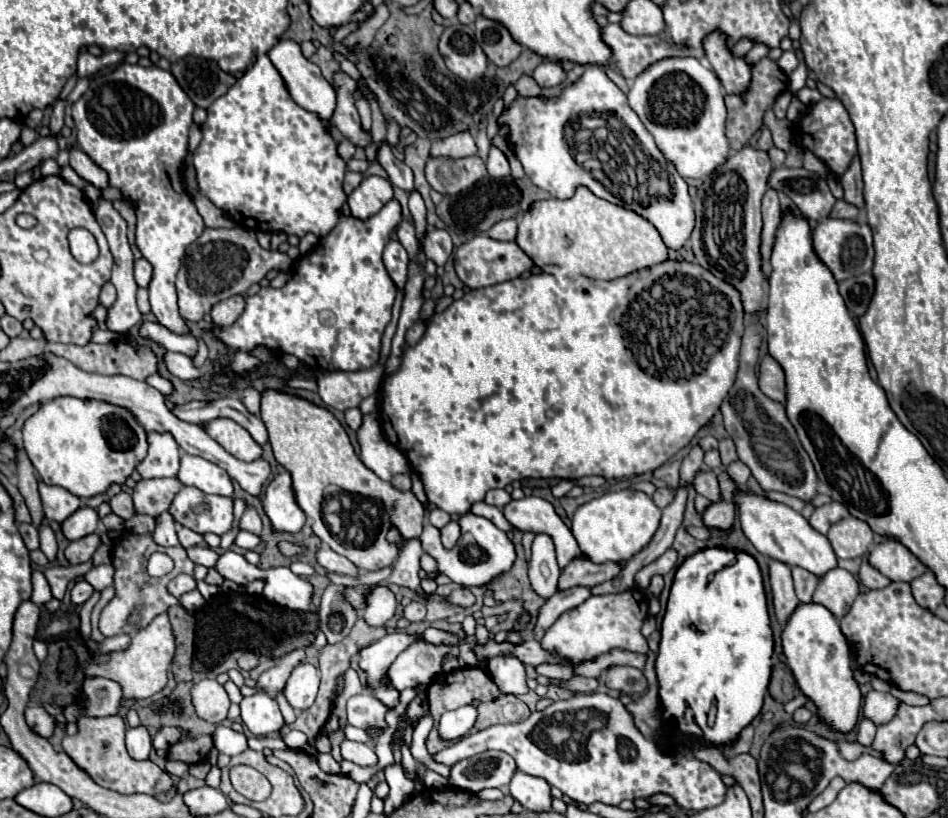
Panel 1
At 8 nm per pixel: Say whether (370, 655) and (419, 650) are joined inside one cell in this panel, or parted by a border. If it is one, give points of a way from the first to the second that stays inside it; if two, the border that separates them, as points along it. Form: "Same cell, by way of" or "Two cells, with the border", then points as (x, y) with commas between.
Two cells, with the border (401, 691), (397, 690), (396, 686), (393, 686), (392, 679), (388, 675), (389, 668), (403, 650), (406, 650), (415, 640), (420, 638)

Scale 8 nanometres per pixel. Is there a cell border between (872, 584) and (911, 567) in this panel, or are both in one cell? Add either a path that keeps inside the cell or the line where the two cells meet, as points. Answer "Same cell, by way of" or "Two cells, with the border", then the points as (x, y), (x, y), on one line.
Two cells, with the border (867, 556), (871, 566), (877, 568), (881, 574), (884, 574), (892, 581)

